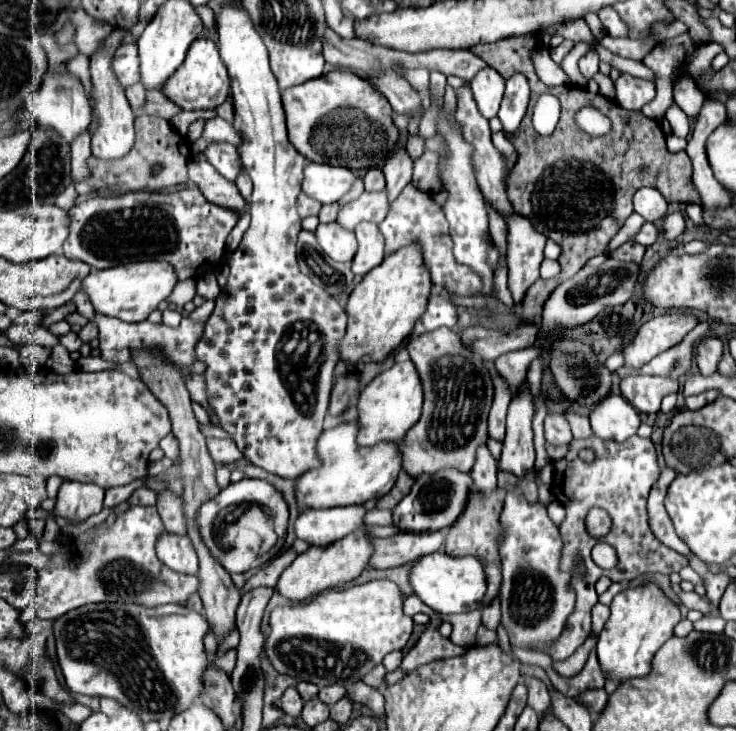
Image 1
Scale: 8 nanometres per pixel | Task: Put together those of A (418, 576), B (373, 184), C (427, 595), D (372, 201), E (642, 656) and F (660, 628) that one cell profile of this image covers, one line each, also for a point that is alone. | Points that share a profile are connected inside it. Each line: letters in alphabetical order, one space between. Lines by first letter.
A C
B
D
E F

